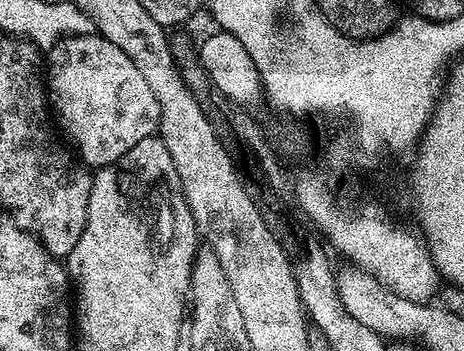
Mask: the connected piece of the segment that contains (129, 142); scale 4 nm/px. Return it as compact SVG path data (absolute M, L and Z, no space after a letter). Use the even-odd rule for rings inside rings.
M97 33L92 34L74 34L71 37L62 38L53 50L50 50L47 55L48 67L47 67L47 93L49 96L50 104L55 105L58 115L61 117L61 123L68 135L73 139L72 144L77 145L76 152L80 157L80 160L90 168L98 169L103 166L109 166L111 163L117 162L135 147L139 140L152 136L159 128L161 123L161 108L159 107L158 99L155 98L155 93L147 84L147 79L143 78L140 74L138 67L135 63L132 63L128 58L127 53L121 48L115 46L105 37Z

